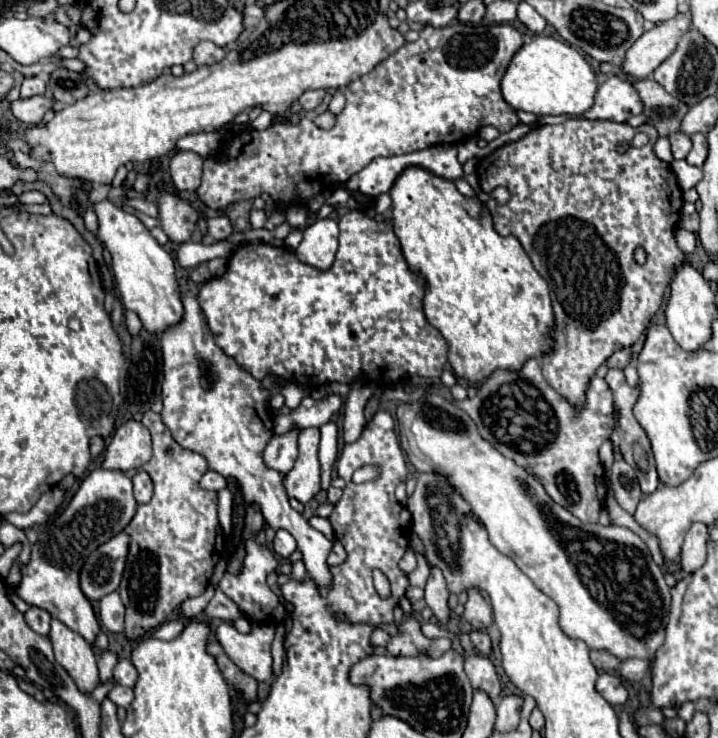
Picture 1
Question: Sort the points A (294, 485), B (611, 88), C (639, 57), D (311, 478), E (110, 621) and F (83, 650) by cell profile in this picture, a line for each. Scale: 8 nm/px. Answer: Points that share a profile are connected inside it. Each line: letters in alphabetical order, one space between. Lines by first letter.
A D
B
C
E
F

